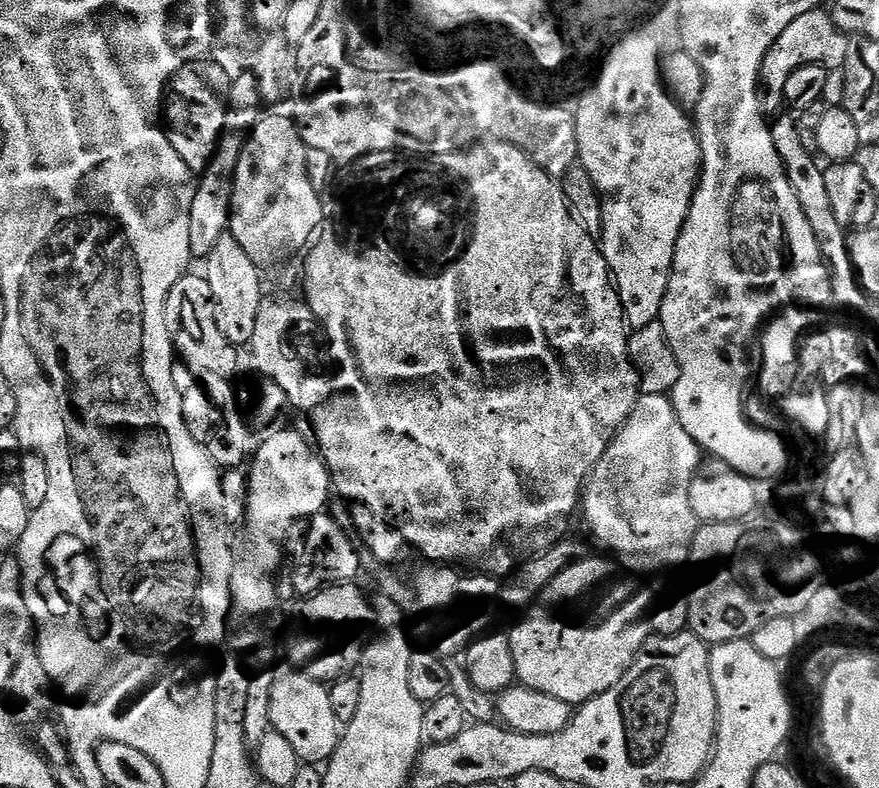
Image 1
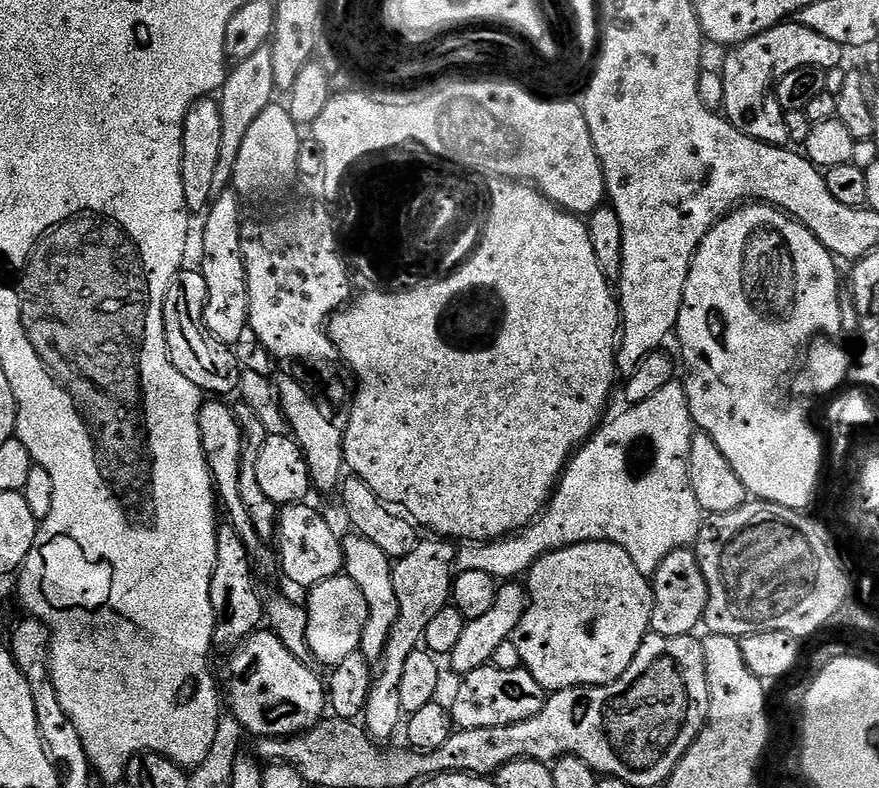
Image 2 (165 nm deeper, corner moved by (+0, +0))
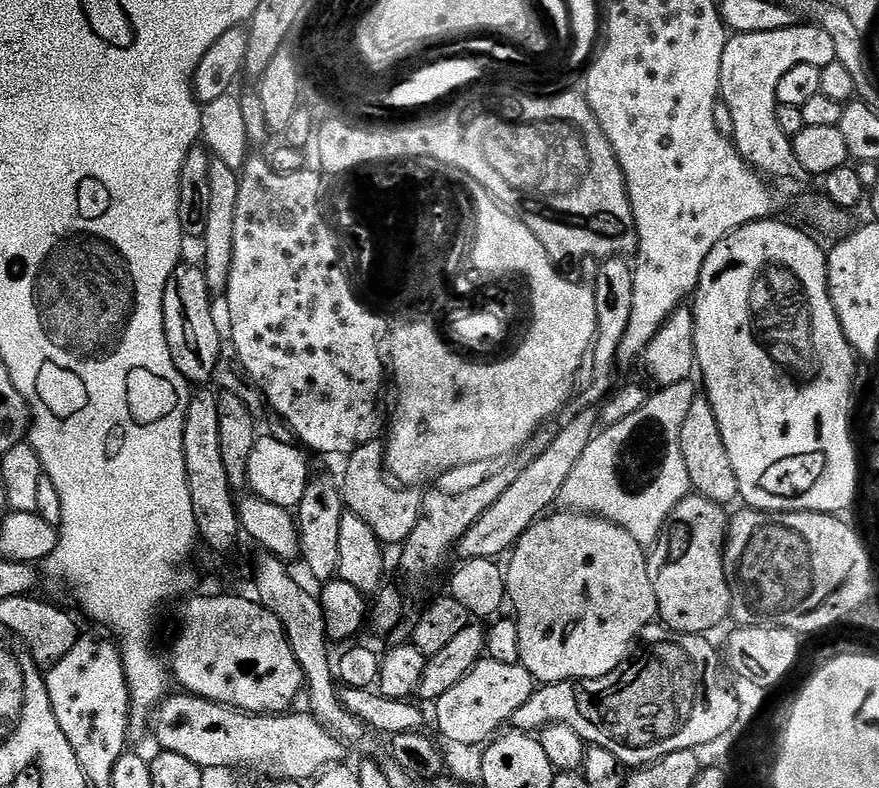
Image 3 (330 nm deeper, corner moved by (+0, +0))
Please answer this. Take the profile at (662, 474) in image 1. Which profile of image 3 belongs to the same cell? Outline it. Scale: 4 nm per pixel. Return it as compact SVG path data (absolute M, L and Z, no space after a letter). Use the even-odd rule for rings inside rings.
M692 382L682 384L670 384L661 387L659 390L653 391L648 397L648 401L642 406L642 410L637 410L635 414L630 414L630 418L626 418L623 422L607 425L599 434L593 435L592 441L586 446L586 450L582 454L582 458L578 458L578 466L574 466L574 470L570 470L570 478L566 478L566 486L562 486L560 491L559 503L565 504L565 509L571 510L576 514L591 514L599 516L602 520L608 520L612 524L618 525L626 530L626 534L630 534L630 538L634 538L640 544L645 546L651 545L653 541L659 537L664 530L664 524L668 521L668 516L674 510L674 506L678 506L678 502L686 495L689 495L690 485L688 475L686 474L686 458L682 458L682 446L680 445L680 427L686 418L686 410L690 410L692 401L697 399L698 388L692 385Z

